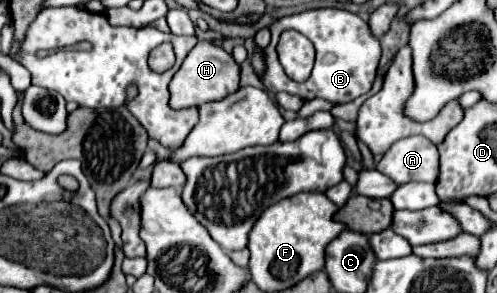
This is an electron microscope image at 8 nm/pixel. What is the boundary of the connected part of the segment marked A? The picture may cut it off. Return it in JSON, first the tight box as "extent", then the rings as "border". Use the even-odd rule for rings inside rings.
{"extent":[375,136,439,184],"border":[[[411,136],[395,142],[375,166],[395,184],[405,182],[437,182],[439,154],[437,146],[421,136]]]}

